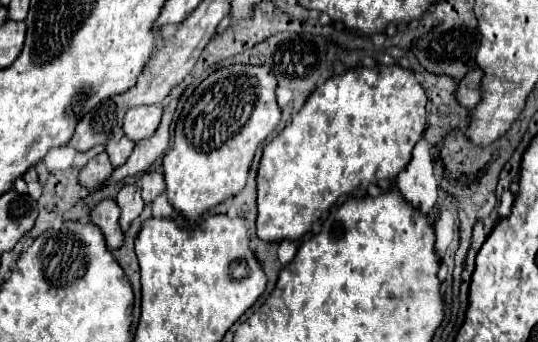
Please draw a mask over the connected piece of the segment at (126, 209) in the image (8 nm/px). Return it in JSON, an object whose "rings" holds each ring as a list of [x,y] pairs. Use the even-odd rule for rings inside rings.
{"rings":[[[125,184],[117,198],[115,198],[117,206],[121,208],[121,216],[119,216],[119,226],[123,232],[127,232],[129,224],[143,212],[143,198],[139,192],[137,184]]]}

